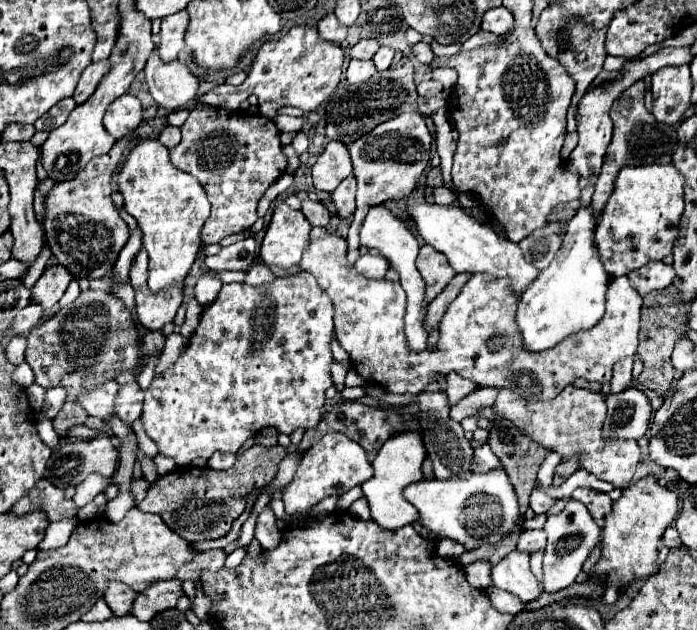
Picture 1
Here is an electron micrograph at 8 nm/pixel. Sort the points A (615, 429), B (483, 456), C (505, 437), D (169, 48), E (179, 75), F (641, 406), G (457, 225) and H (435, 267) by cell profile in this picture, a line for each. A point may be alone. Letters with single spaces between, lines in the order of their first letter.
A F
B
C
D
E
G
H

